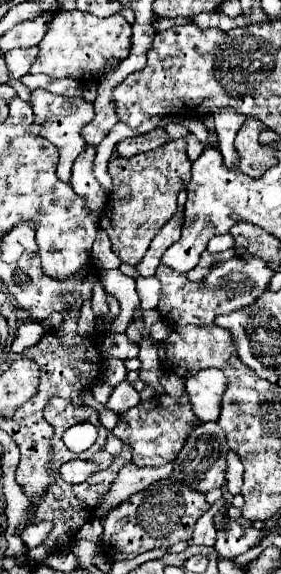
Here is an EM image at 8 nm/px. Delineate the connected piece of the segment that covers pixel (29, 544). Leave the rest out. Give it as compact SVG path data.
M49 521L33 523L33 525L25 527L25 531L21 533L21 539L23 539L23 543L25 543L27 549L33 549L33 547L37 547L39 543L45 541L45 535L49 535L51 529L53 529L53 523L49 523Z

